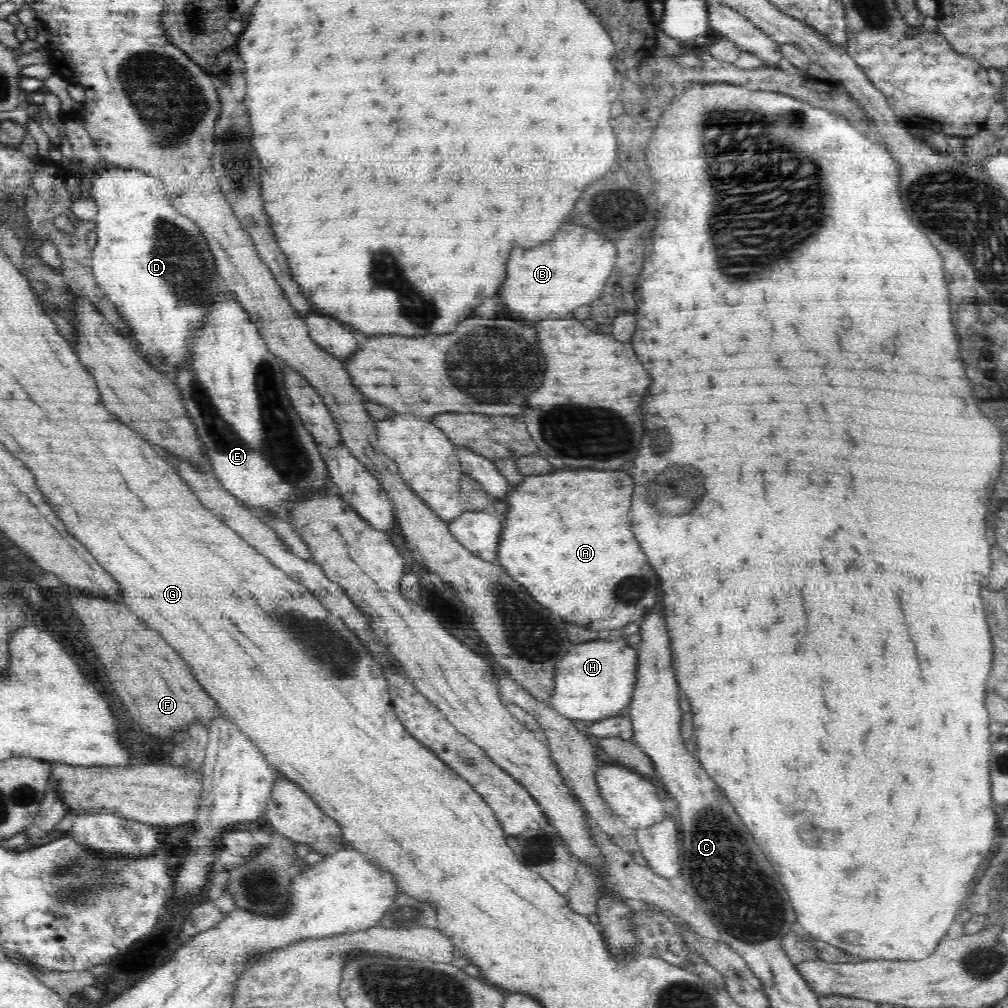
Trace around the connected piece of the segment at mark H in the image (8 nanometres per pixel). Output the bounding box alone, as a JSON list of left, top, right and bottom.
[546,637,637,722]

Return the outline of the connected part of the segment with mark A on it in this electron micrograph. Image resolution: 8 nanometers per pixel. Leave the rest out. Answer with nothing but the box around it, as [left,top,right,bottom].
[498,470,658,631]

